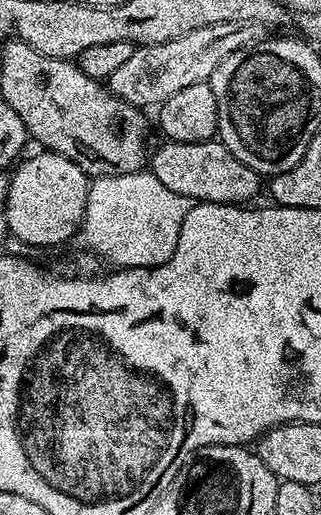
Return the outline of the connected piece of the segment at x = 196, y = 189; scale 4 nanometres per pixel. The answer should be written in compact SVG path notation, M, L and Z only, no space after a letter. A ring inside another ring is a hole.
M161 141L161 146L151 151L151 177L162 180L170 192L196 202L226 202L248 204L262 190L262 175L254 168L242 164L231 154L223 142L170 142Z

